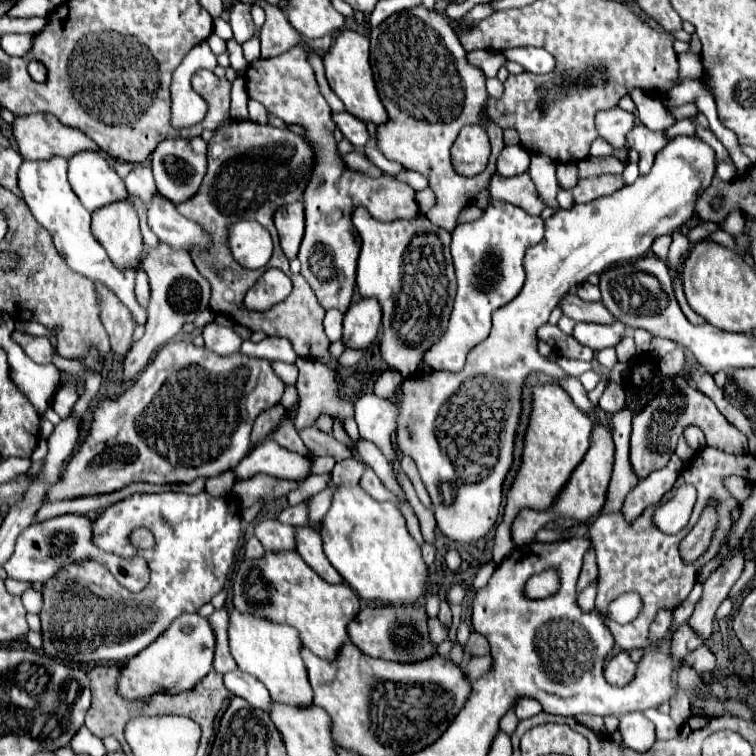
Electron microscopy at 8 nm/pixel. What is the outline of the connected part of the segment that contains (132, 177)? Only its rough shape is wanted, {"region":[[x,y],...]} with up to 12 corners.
{"region":[[136,164],[124,178],[130,194],[146,204],[156,192],[150,164]]}

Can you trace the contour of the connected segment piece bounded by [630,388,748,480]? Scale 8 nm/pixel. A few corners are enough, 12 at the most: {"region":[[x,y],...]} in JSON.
{"region":[[662,390],[632,420],[638,480],[668,464],[678,436],[696,424],[706,444],[748,452],[700,390]]}

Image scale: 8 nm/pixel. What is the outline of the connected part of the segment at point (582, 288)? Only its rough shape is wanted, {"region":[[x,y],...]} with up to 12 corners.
{"region":[[584,282],[578,286],[582,300],[600,300],[598,286]]}

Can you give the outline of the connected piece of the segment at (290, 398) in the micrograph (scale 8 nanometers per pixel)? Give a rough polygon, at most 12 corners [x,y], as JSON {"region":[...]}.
{"region":[[294,385],[286,386],[283,401],[279,404],[290,409],[298,403],[299,395]]}

